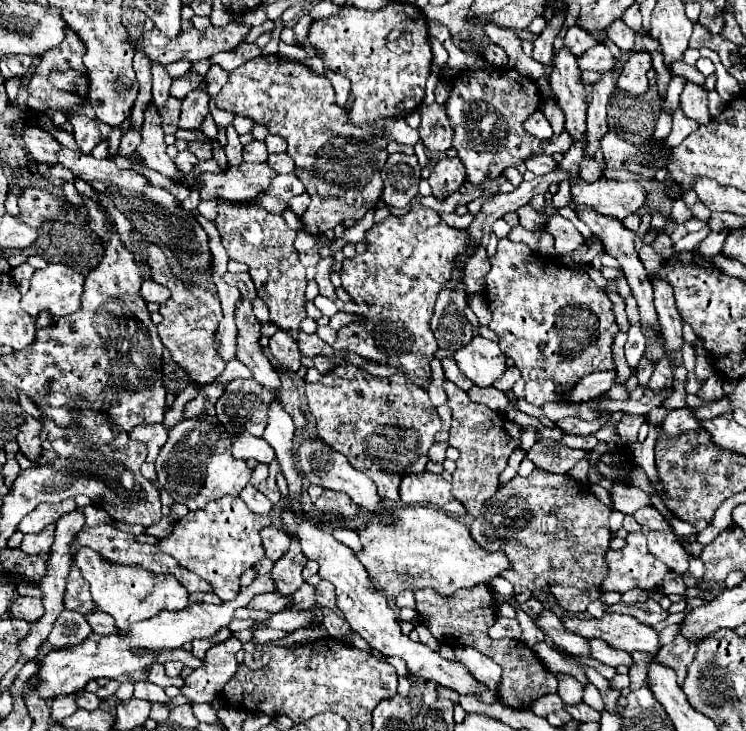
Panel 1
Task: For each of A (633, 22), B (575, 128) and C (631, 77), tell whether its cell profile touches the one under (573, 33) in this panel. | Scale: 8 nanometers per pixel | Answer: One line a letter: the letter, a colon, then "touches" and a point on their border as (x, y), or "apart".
A: apart
B: touches (570, 51)
C: apart

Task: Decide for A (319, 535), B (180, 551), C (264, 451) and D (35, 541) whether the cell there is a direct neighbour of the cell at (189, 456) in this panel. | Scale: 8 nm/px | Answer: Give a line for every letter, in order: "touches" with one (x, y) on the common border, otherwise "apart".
A: apart
B: touches (214, 499)
C: touches (233, 453)
D: apart

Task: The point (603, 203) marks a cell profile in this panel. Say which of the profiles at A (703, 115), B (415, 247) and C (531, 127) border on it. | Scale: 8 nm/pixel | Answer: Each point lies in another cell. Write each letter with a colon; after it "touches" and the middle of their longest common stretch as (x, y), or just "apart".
A: apart
B: apart
C: apart

